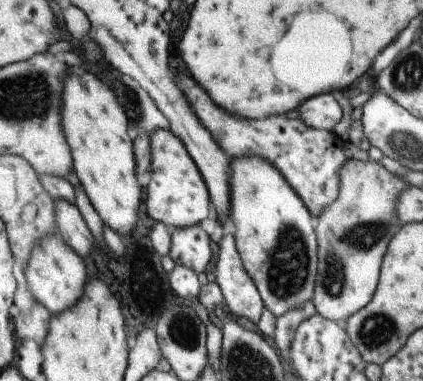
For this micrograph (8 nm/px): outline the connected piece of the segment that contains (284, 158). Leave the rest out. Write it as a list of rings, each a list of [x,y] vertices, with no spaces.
[[[180,72],[180,82],[186,84],[186,98],[196,116],[204,122],[208,132],[216,136],[216,142],[230,154],[230,158],[244,154],[260,155],[270,161],[296,190],[314,220],[324,206],[337,197],[337,170],[346,160],[343,154],[345,142],[332,131],[311,129],[304,126],[300,119],[288,120],[282,115],[261,119],[236,118],[236,114],[214,104],[210,94],[190,74]]]

